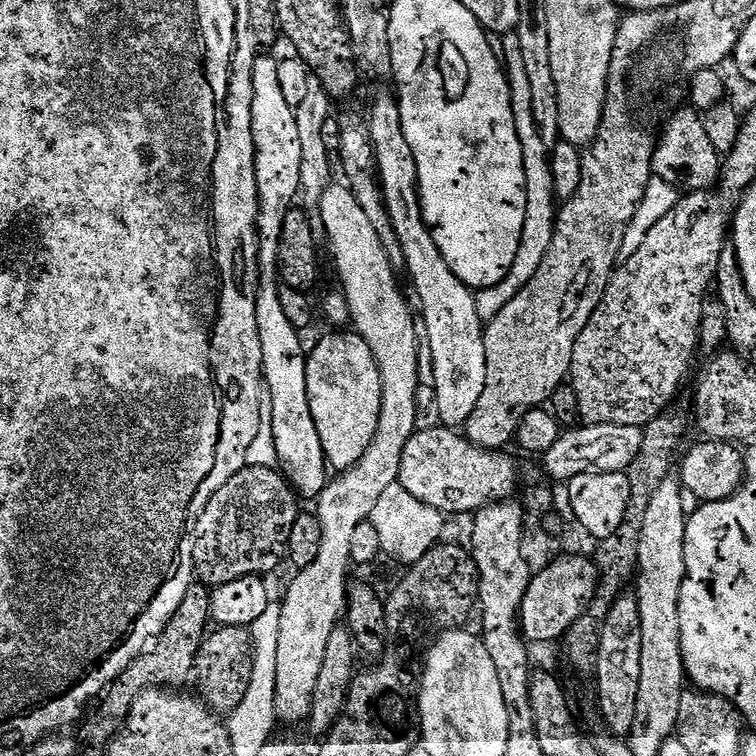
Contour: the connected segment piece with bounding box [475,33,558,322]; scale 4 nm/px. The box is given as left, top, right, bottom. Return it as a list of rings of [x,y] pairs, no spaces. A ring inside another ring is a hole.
[[[505,33],[501,40],[502,63],[508,78],[510,102],[514,110],[514,130],[518,130],[518,142],[522,146],[522,166],[526,174],[526,222],[522,222],[522,242],[518,246],[518,255],[514,258],[514,266],[506,274],[506,278],[502,278],[502,282],[498,282],[498,286],[482,288],[475,293],[478,314],[481,321],[484,322],[493,320],[502,310],[502,306],[506,306],[506,302],[510,302],[514,298],[514,294],[518,294],[518,290],[522,290],[522,286],[526,286],[526,282],[530,282],[530,278],[534,278],[538,266],[542,266],[542,258],[546,258],[546,250],[550,250],[558,211],[554,174],[552,173],[552,157],[546,142],[542,142],[542,134],[538,134],[538,122],[534,122],[530,78],[526,75],[519,39],[516,33]]]

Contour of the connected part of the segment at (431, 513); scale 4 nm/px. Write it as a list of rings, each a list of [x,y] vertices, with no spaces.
[[[398,482],[387,488],[378,498],[378,506],[374,506],[370,523],[378,530],[378,542],[381,553],[401,560],[404,566],[411,566],[432,548],[441,543],[440,535],[444,532],[445,513],[434,510],[434,506],[426,506],[426,502],[418,502],[410,490],[406,490]]]

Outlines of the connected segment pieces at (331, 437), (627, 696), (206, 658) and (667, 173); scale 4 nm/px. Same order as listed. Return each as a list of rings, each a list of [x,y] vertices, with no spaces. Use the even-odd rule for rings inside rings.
[[[332,330],[307,353],[306,386],[310,394],[310,414],[314,414],[314,426],[318,426],[318,438],[322,438],[322,450],[333,469],[352,468],[366,454],[374,434],[378,430],[378,418],[382,410],[382,378],[370,354],[370,346],[352,330]]]
[[[622,594],[609,608],[604,626],[600,629],[600,645],[596,655],[596,692],[600,695],[600,710],[604,720],[608,723],[611,735],[616,738],[627,737],[634,726],[634,718],[638,710],[638,684],[642,678],[642,618],[640,617],[640,603],[635,595]]]
[[[217,627],[205,635],[196,655],[195,679],[200,679],[200,692],[205,704],[217,714],[231,714],[246,698],[246,686],[254,666],[252,634],[248,628]]]
[[[681,106],[668,117],[658,136],[652,159],[652,170],[662,182],[680,189],[681,193],[707,192],[720,179],[722,156],[710,146],[704,117],[691,106]]]

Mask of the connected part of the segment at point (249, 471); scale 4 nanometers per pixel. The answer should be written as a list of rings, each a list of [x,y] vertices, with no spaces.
[[[249,464],[245,465],[244,469],[236,474],[234,478],[230,478],[226,486],[224,486],[221,490],[215,491],[213,494],[209,495],[209,498],[205,502],[207,502],[207,504],[205,508],[203,505],[203,508],[201,509],[196,521],[197,540],[194,546],[194,554],[192,555],[194,572],[197,576],[197,579],[201,583],[215,590],[217,588],[221,588],[222,585],[225,585],[227,582],[238,581],[240,578],[269,575],[268,572],[274,571],[279,566],[281,560],[283,562],[284,557],[287,555],[290,533],[294,528],[294,522],[297,521],[300,513],[300,502],[296,493],[289,486],[288,481],[279,473],[276,468],[254,467]]]

